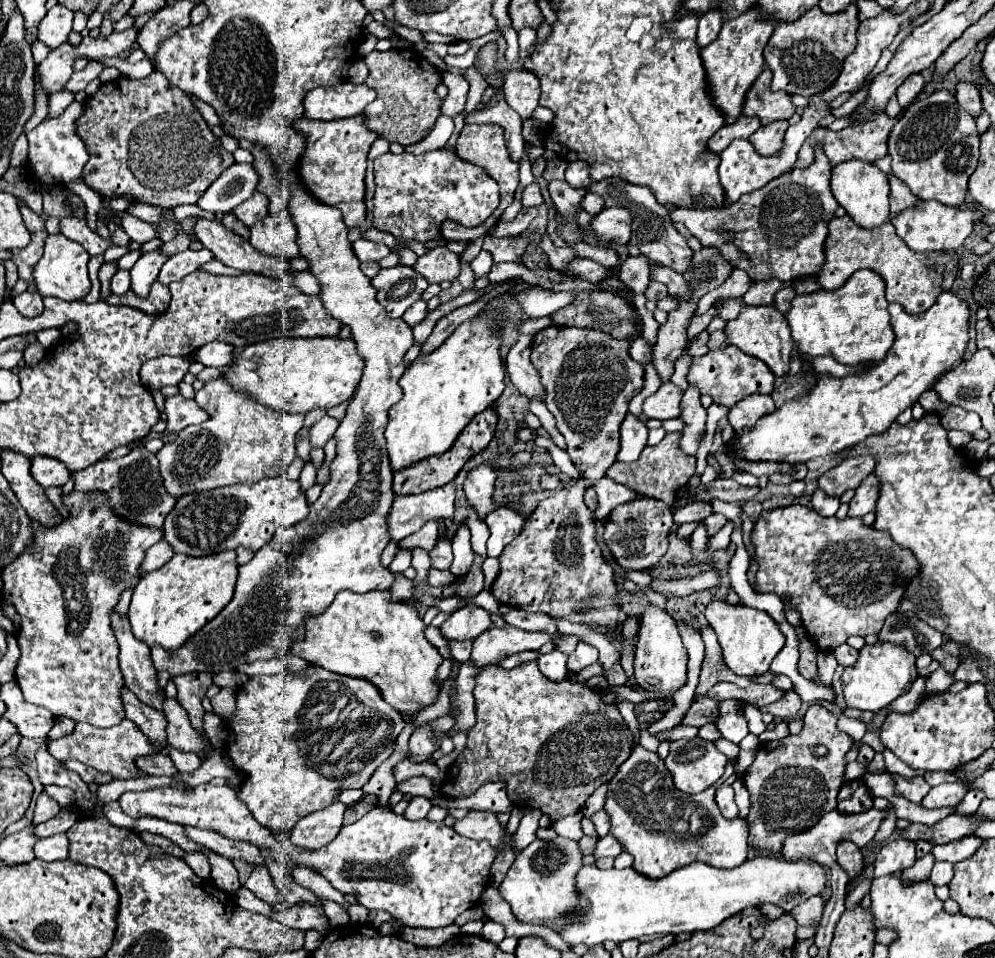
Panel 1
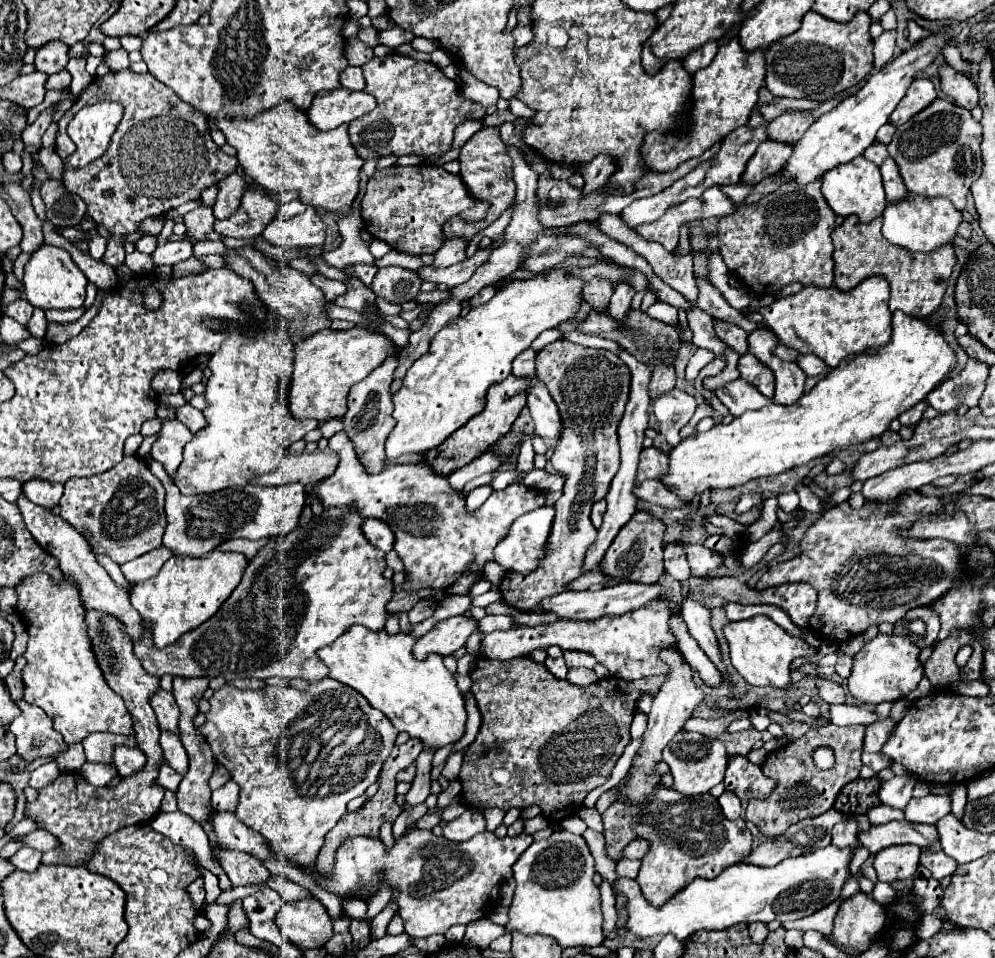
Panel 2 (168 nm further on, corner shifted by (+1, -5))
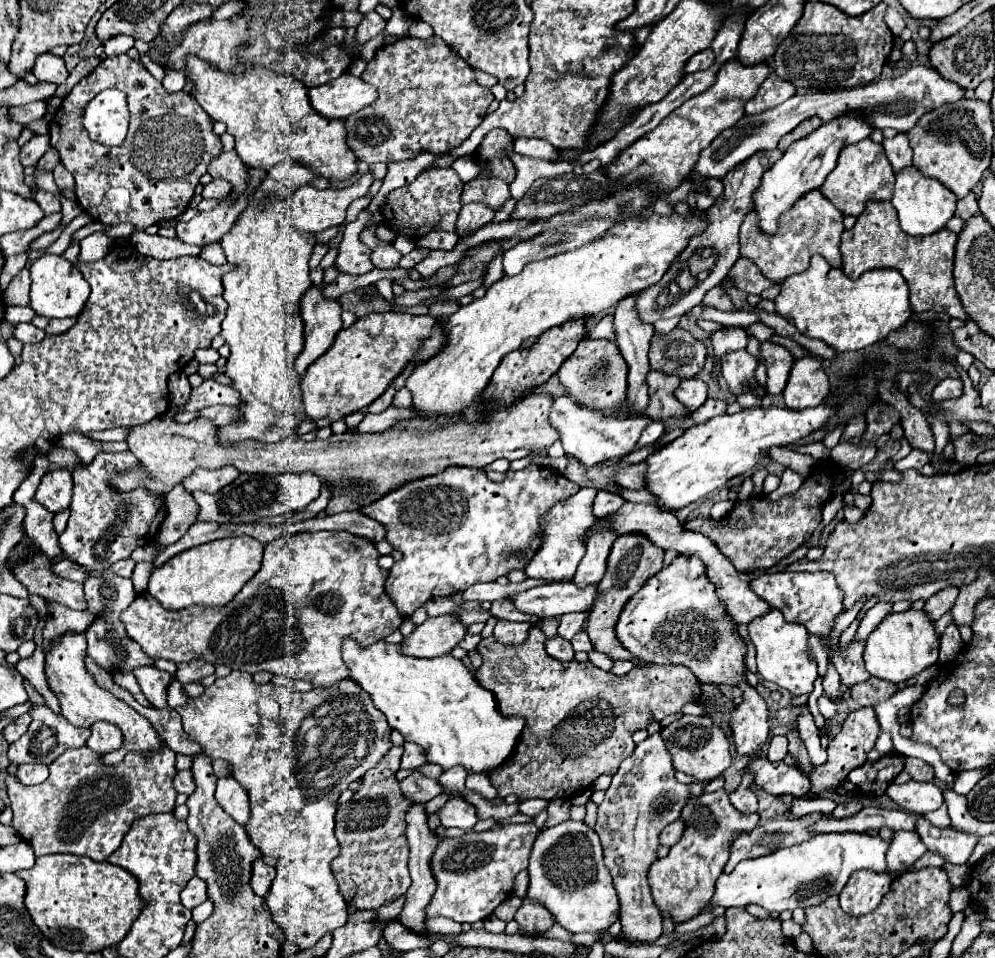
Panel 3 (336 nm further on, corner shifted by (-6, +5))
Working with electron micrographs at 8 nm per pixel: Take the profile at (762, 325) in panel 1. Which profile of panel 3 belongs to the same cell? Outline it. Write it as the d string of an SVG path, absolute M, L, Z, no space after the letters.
M797 358L793 362L787 386L783 390L787 408L809 408L821 404L827 392L829 392L829 380L821 368L821 362Z

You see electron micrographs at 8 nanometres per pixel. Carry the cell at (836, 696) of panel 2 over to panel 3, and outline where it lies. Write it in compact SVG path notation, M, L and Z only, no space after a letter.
M869 678L869 680L861 682L861 684L851 686L851 698L859 706L871 706L871 704L875 704L879 700L887 700L895 690L897 690L897 686L887 684L885 680Z

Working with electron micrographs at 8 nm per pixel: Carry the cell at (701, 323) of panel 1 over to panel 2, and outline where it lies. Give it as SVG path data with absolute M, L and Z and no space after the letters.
M870 276L848 292L842 292L836 286L804 286L800 292L778 298L758 312L782 344L800 354L814 354L826 366L836 368L852 352L864 352L890 342L892 312L888 310L888 298L888 282L882 276Z

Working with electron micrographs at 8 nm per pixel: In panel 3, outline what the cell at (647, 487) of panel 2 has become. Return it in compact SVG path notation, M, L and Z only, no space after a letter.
M639 462L639 464L631 464L627 468L619 468L615 482L623 488L631 488L631 490L639 490L645 488L645 474L647 474L647 464Z

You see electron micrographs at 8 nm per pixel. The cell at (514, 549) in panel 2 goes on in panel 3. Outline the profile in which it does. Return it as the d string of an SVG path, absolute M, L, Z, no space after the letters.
M581 488L577 494L553 504L541 516L539 528L543 534L543 542L523 568L523 572L529 578L545 578L549 582L555 582L561 578L573 578L577 564L585 554L585 536L589 534L589 528L595 524L595 516L591 510L595 494L597 494L595 488Z

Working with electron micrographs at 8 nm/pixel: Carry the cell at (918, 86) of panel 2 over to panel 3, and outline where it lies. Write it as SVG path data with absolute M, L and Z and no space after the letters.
M911 66L911 68L907 68L907 72L903 72L895 78L879 80L879 82L859 86L853 90L849 88L849 90L841 90L841 92L815 92L815 94L803 94L803 96L795 94L771 110L765 110L755 116L743 116L735 126L723 130L721 136L717 136L701 152L699 162L695 164L695 168L691 172L705 176L705 178L723 180L729 170L733 170L737 164L751 158L755 152L773 150L781 136L791 132L799 122L803 122L805 118L809 118L813 114L817 114L823 122L827 122L841 112L861 112L863 116L867 116L867 120L869 120L869 124L873 124L873 128L883 130L889 126L899 132L907 132L907 130L911 130L911 126L915 126L919 116L939 108L941 104L957 102L959 98L963 98L963 94L965 94L963 88L959 88L955 82L945 80L943 76L939 76L937 70L927 68L927 66Z

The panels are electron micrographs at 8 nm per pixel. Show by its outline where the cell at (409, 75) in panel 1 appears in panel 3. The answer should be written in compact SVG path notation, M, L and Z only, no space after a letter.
M413 36L399 38L395 44L381 46L373 60L369 60L363 76L365 82L377 86L379 98L375 104L363 108L363 112L355 112L345 120L347 124L347 144L355 152L355 156L367 164L373 162L399 162L415 158L419 152L441 154L449 148L459 146L485 118L489 104L493 102L493 94L489 88L477 84L473 80L473 72L465 60L455 56L449 46L439 38L431 36L427 40L419 40Z

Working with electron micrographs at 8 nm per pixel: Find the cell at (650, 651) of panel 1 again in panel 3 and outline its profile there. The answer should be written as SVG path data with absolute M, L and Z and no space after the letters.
M661 732L649 734L641 744L637 744L631 758L621 764L597 812L595 832L601 838L605 864L611 870L619 894L621 936L629 942L653 942L661 936L661 912L651 898L647 870L657 858L659 832L679 818L689 796L687 786L679 784L673 774L673 760L665 748Z

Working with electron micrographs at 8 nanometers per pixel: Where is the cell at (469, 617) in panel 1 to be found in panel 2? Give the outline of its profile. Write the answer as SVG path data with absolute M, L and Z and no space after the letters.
M454 616L438 622L428 634L416 640L412 654L414 658L424 658L428 654L450 656L462 648L468 636L478 628L478 622L468 616Z

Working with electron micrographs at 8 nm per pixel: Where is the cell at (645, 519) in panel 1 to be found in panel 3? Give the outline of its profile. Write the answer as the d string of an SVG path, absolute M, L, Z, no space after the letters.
M623 534L619 536L615 542L613 542L613 548L611 548L611 554L607 558L607 572L603 576L603 580L599 582L603 588L603 596L599 596L599 600L595 600L595 608L591 608L589 612L589 624L587 624L587 634L591 638L591 642L595 644L595 648L599 652L605 652L609 654L613 660L619 660L619 658L627 658L627 660L633 660L631 654L619 644L619 640L615 638L615 620L619 616L619 612L623 610L623 604L635 594L639 592L639 588L655 574L661 572L663 568L663 556L665 556L665 550L655 546L647 536L643 534Z

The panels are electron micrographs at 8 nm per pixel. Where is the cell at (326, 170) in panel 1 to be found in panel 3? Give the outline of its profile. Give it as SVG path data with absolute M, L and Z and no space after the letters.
M187 56L185 72L195 82L193 98L213 120L227 124L227 132L235 138L235 150L247 166L271 170L285 160L295 160L331 182L349 180L357 172L357 158L347 146L345 122L319 116L309 104L307 88L293 76L265 68L247 70L243 76L225 74L197 56Z

